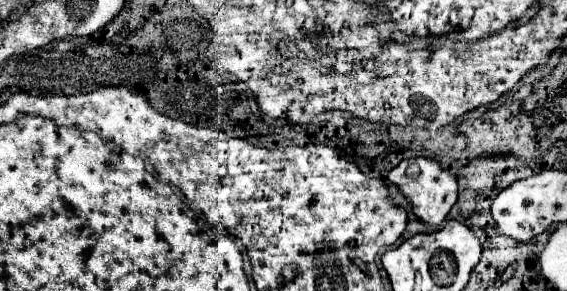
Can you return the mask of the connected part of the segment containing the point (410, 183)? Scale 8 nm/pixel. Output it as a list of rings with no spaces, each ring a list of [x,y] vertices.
[[[405,159],[395,169],[391,169],[387,179],[391,179],[391,183],[399,187],[401,195],[411,203],[417,219],[433,227],[439,227],[445,221],[447,213],[457,201],[457,179],[451,173],[443,171],[441,165],[433,159]]]

